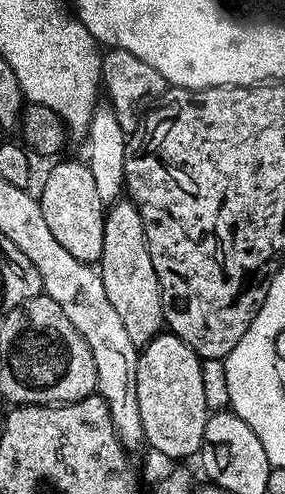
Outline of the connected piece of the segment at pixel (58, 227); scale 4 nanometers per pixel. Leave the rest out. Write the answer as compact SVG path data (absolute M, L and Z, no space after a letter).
M61 158L48 171L44 184L38 190L42 217L50 225L50 233L62 244L66 253L78 257L78 261L99 264L102 257L102 233L106 204L98 197L94 176L87 162Z

